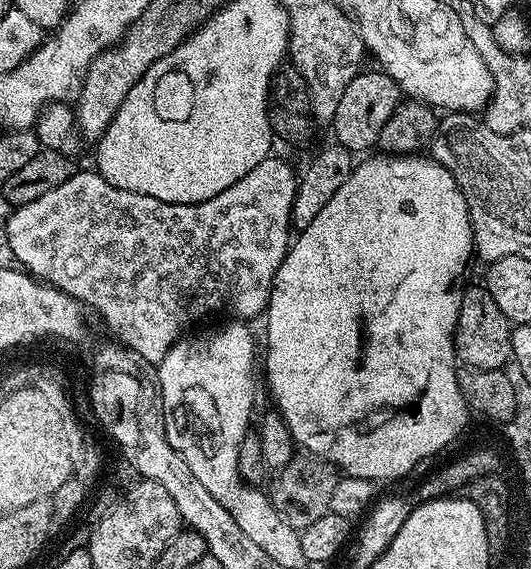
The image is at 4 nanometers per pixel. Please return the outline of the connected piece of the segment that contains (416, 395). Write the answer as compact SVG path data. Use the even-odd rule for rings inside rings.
M426 154L377 155L367 155L363 164L355 163L347 181L330 198L330 204L326 205L323 215L306 231L306 236L296 236L284 262L276 270L270 301L266 303L264 313L266 384L274 399L273 407L286 423L291 441L303 453L334 465L345 475L373 482L398 480L401 476L408 475L414 467L418 468L426 461L426 452L434 452L438 444L446 444L450 441L450 436L456 435L458 428L462 428L462 400L458 400L458 388L454 388L454 368L450 368L450 364L455 357L455 319L460 314L463 294L458 283L474 252L474 231L470 225L466 199L458 188L456 178L452 178L447 168L440 166Z

